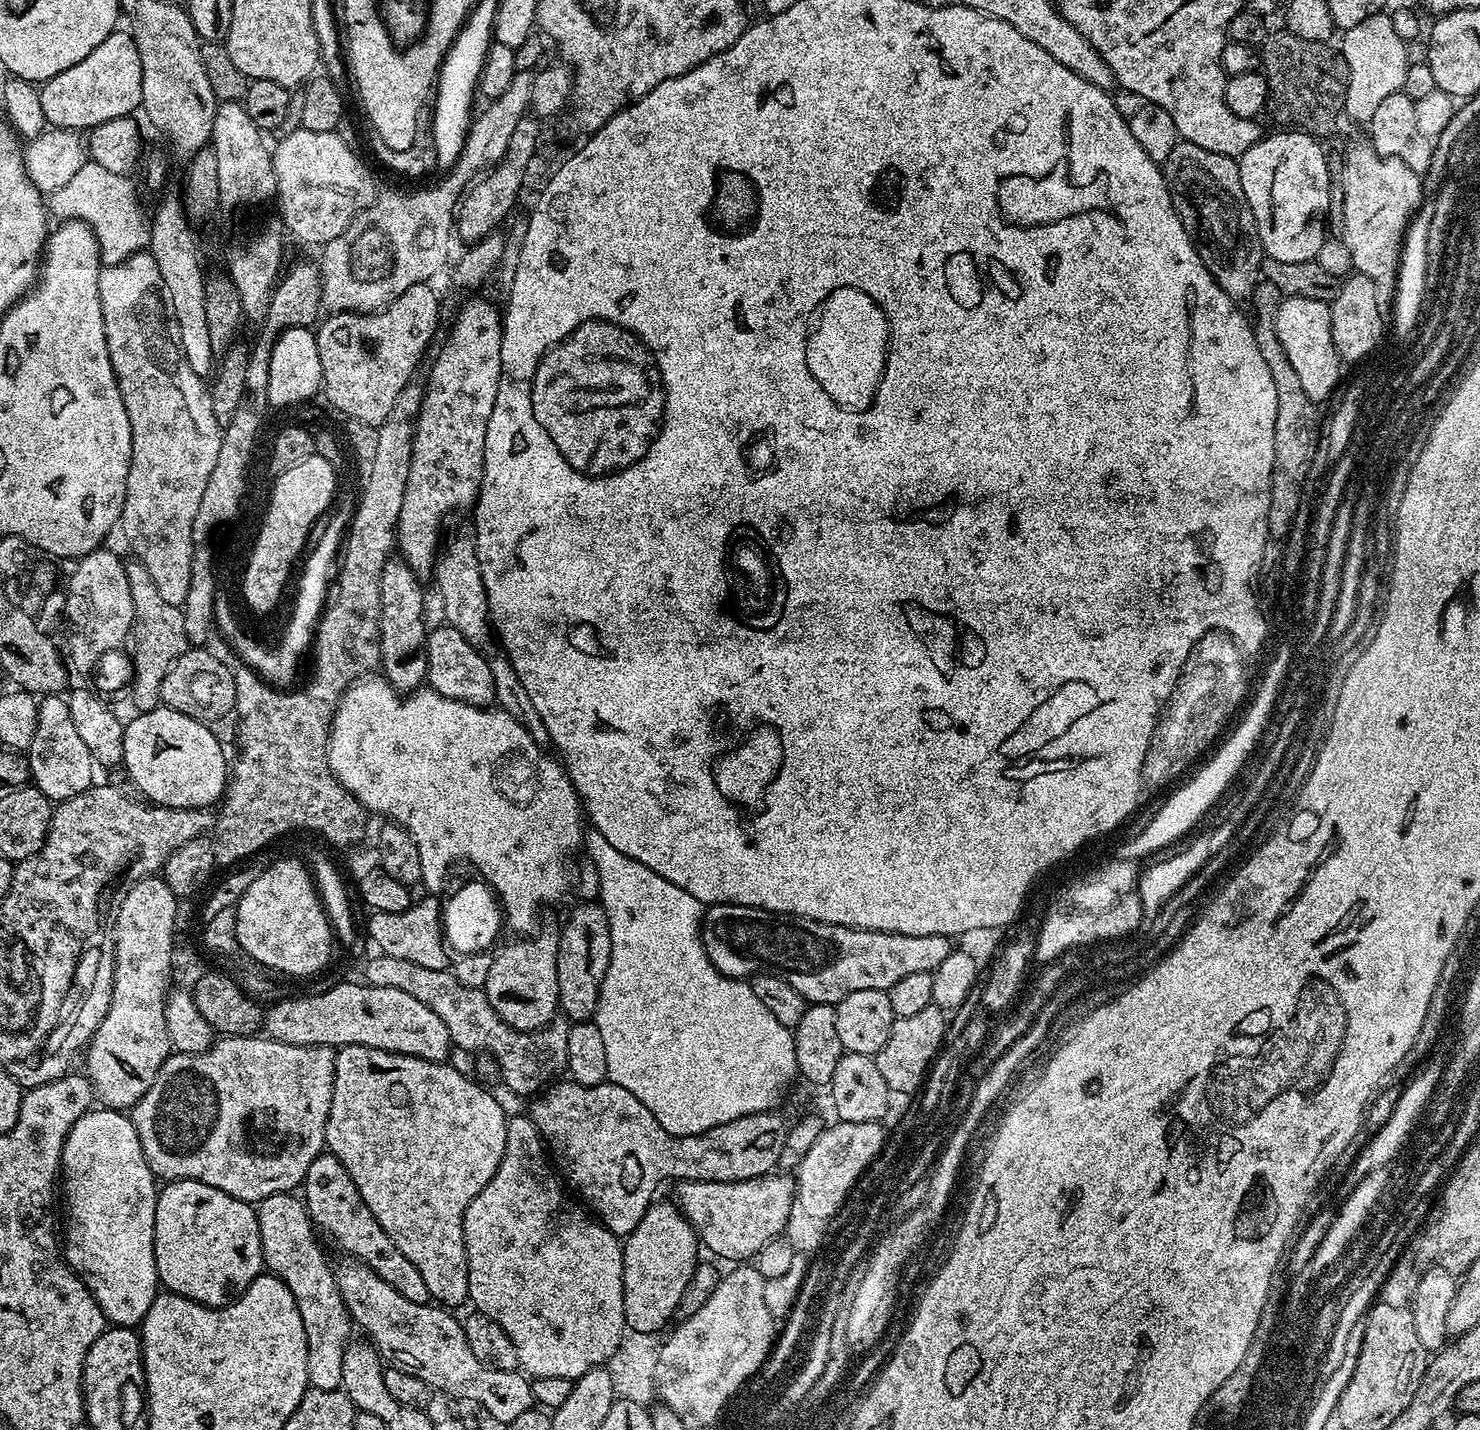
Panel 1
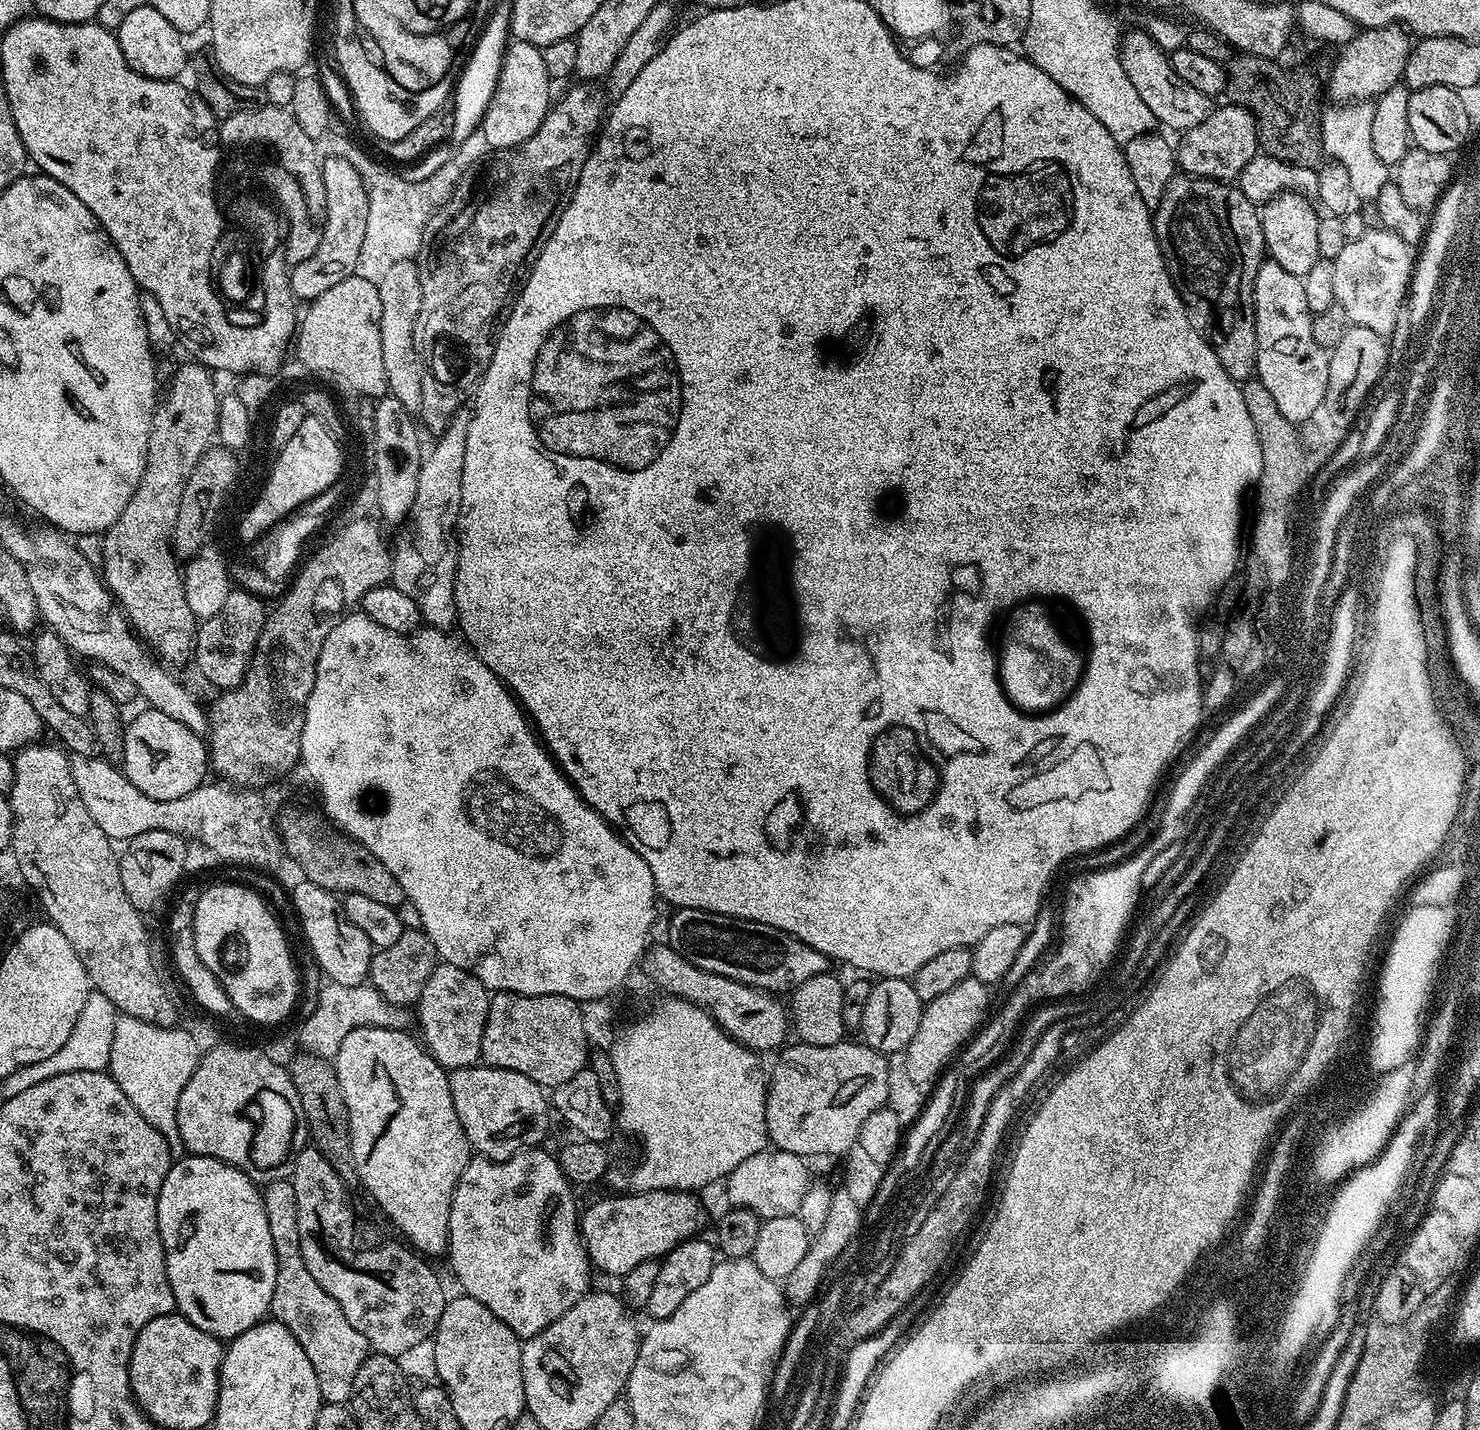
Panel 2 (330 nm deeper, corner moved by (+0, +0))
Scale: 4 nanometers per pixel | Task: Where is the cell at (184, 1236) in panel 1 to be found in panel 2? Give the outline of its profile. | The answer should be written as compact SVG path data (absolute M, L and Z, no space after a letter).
M188 1154L177 1159L166 1174L166 1182L162 1182L158 1230L179 1315L198 1326L198 1330L206 1330L206 1334L217 1338L231 1338L269 1315L276 1277L274 1242L270 1242L270 1222L266 1222L261 1189L246 1173L209 1156Z

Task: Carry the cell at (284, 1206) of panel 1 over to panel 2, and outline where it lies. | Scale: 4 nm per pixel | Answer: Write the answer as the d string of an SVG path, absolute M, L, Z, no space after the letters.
M291 1179L275 1180L263 1185L262 1195L266 1222L270 1222L270 1242L274 1242L276 1255L276 1277L274 1278L274 1294L272 1295L271 1315L294 1338L298 1338L298 1346L306 1350L306 1358L310 1358L310 1366L314 1366L314 1374L318 1378L320 1398L326 1404L348 1404L354 1390L354 1374L358 1374L358 1366L370 1355L366 1338L350 1326L346 1314L342 1314L342 1306L330 1298L314 1282L314 1274L306 1270L306 1262L302 1258L302 1246L298 1242L298 1201L294 1198L294 1186Z

